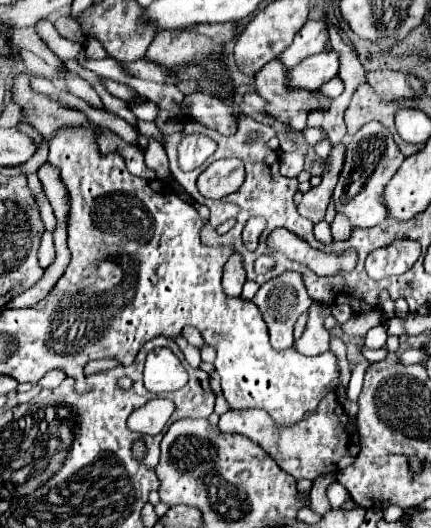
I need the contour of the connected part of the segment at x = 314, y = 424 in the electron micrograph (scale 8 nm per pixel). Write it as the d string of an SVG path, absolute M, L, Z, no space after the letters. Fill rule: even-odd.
M327 393L327 397L319 403L317 411L307 415L301 423L287 427L287 429L275 429L271 417L261 409L245 409L245 411L227 411L219 417L219 431L223 433L239 433L255 441L265 453L269 453L277 465L293 475L295 479L317 479L323 473L337 473L343 467L351 465L357 451L347 451L349 441L353 437L353 427L347 427L349 419L343 411L341 403L337 403L335 393Z

